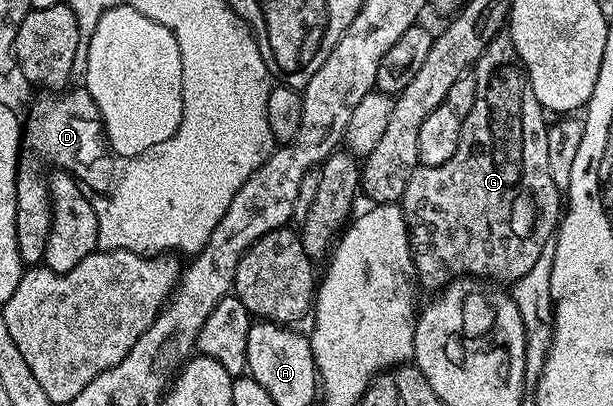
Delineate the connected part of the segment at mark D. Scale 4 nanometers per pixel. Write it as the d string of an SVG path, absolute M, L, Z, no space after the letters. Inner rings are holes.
M86 87L75 88L44 92L40 101L32 103L31 114L25 117L17 171L17 251L27 267L42 262L49 243L51 194L47 165L74 175L96 194L106 194L113 185L112 158L99 108Z

